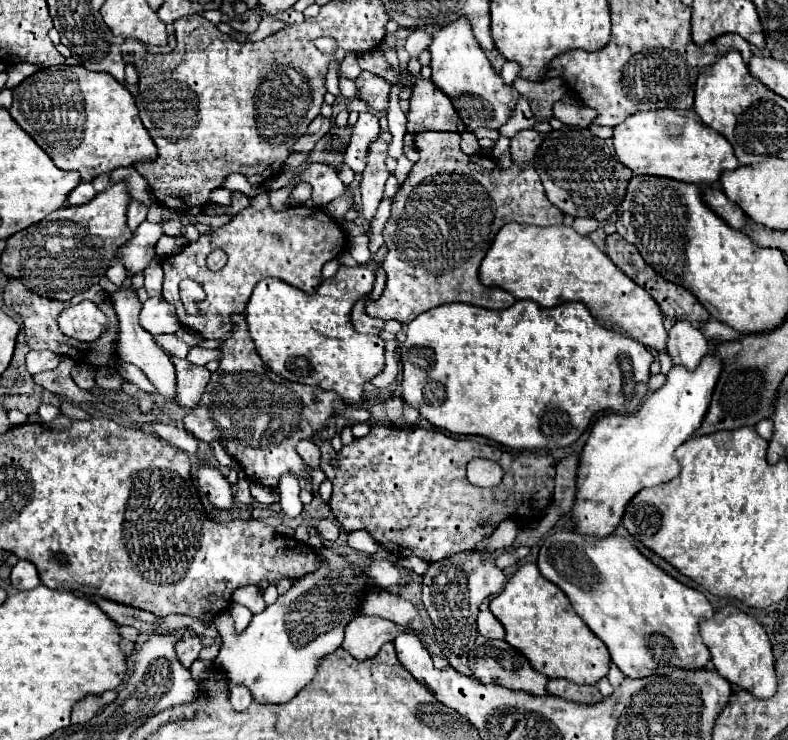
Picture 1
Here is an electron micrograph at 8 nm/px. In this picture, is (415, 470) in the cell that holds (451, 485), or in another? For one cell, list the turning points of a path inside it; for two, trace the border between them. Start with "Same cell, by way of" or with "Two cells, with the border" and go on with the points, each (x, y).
Same cell, by way of (438, 479)

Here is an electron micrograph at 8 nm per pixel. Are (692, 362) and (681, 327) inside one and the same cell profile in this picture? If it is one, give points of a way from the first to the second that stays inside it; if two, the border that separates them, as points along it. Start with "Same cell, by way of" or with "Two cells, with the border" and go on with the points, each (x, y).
Same cell, by way of (687, 354)

